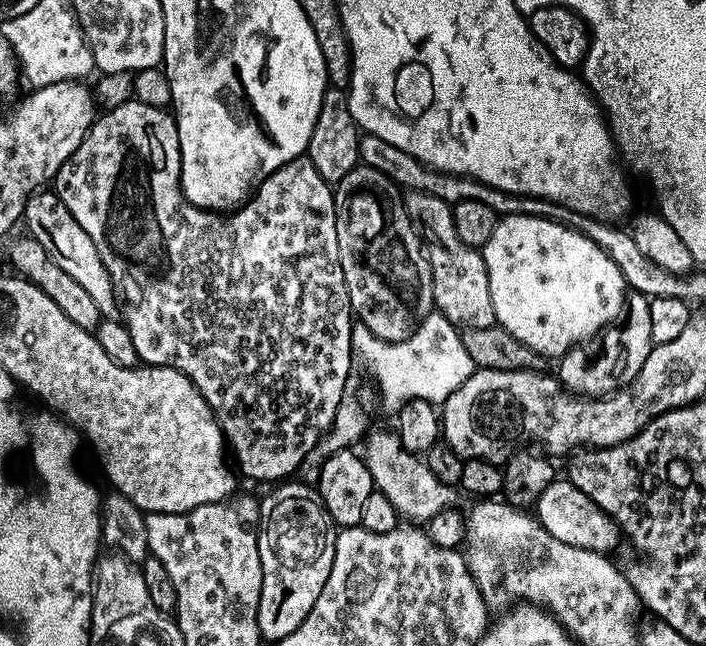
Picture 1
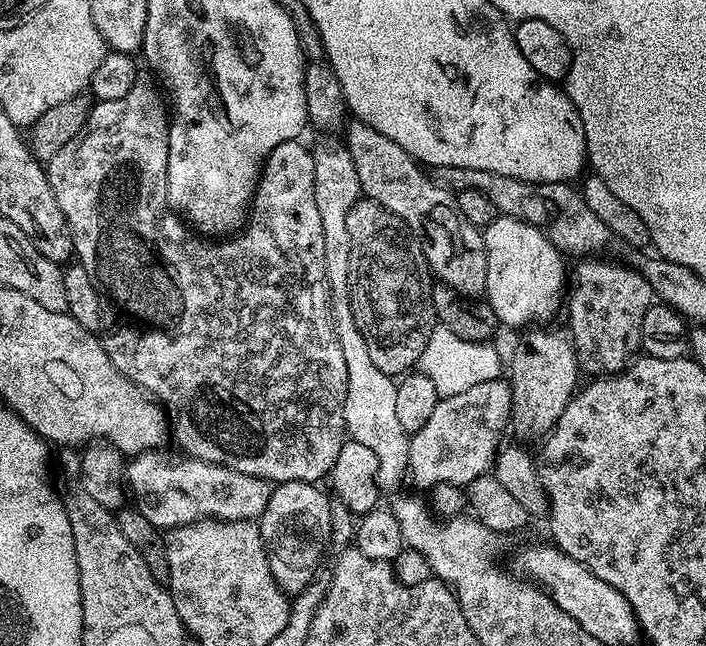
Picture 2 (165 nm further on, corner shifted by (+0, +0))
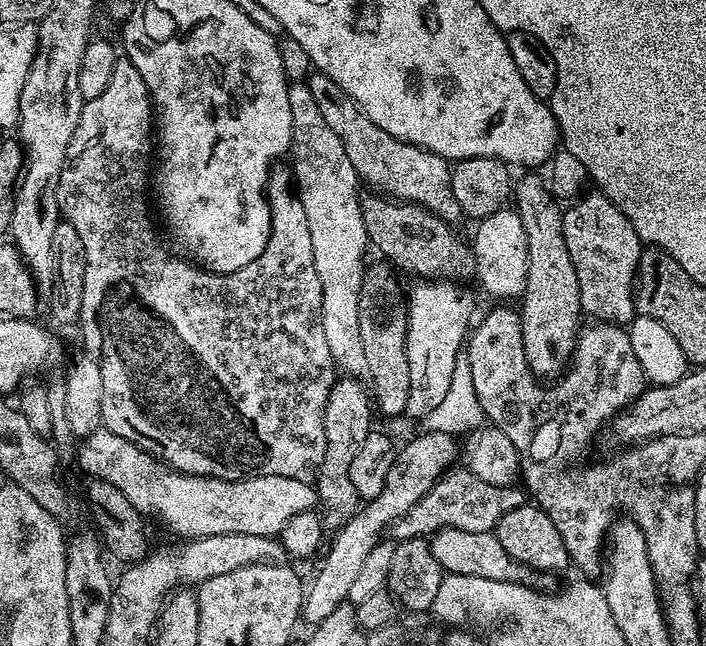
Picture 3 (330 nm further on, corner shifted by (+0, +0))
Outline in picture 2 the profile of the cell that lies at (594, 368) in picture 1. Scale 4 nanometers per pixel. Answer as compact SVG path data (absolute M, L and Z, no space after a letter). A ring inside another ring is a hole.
M584 258L576 269L570 272L570 287L566 292L567 327L572 333L572 345L576 351L576 362L581 373L589 372L589 377L614 376L624 371L641 351L642 320L646 310L654 302L652 288L641 272L627 263L615 264L604 258Z

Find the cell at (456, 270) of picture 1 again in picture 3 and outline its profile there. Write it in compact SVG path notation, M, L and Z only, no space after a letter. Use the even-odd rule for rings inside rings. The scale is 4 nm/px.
M313 71L306 83L310 94L314 94L314 102L318 102L318 110L322 110L326 117L330 130L342 138L350 166L354 166L357 177L363 183L365 180L372 187L369 189L373 193L383 194L393 200L406 200L409 204L421 204L442 220L455 222L461 219L458 202L451 190L452 169L449 161L425 148L402 142L394 138L394 134L386 134L386 130L374 126L364 111L326 74Z

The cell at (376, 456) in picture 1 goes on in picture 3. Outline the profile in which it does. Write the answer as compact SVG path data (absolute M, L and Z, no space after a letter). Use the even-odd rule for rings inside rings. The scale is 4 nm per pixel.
M289 83L288 93L292 123L290 167L296 194L302 202L302 210L306 210L306 222L310 222L314 270L318 270L318 282L322 282L322 334L326 334L326 346L330 346L333 365L339 371L341 368L345 377L364 378L368 375L368 367L362 350L362 333L358 330L358 306L366 262L364 251L369 251L370 245L360 209L362 192L356 189L358 177L354 166L350 166L350 158L346 158L342 138L330 130L307 83Z

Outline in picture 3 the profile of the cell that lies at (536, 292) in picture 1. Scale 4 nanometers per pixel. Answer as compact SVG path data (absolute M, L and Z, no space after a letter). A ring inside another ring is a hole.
M502 207L494 214L490 214L486 219L479 221L475 225L476 237L470 240L470 247L476 255L475 279L480 280L480 284L492 296L497 296L497 301L512 302L523 297L526 286L526 266L528 265L528 239L526 230L522 226L522 218L511 207Z

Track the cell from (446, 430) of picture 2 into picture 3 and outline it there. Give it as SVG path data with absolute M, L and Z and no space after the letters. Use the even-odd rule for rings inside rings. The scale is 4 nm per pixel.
M424 430L421 431L421 436L416 436L413 438L412 441L409 442L408 445L405 446L403 449L402 447L399 449L398 455L396 457L396 461L392 463L390 466L390 474L386 474L386 486L382 486L382 494L378 494L378 498L374 498L373 500L367 501L361 507L359 510L355 512L352 517L349 518L348 521L346 521L345 524L335 533L336 536L332 540L332 545L331 540L330 543L327 545L328 548L328 553L327 548L326 551L323 553L324 556L324 562L320 566L320 570L316 574L316 578L313 580L312 584L311 582L307 585L305 594L304 594L304 606L302 609L302 620L303 623L308 623L308 626L315 626L318 624L321 624L322 621L324 621L326 618L330 616L330 614L334 614L334 610L338 610L338 606L340 604L345 603L345 601L348 600L348 595L350 594L350 585L356 581L358 578L358 573L360 573L361 567L362 567L362 562L366 562L366 554L370 554L370 550L376 543L379 543L379 540L381 539L381 536L385 533L385 530L392 524L394 523L395 520L398 518L402 518L402 514L406 514L406 510L410 510L415 504L419 502L422 497L429 492L429 490L434 486L434 482L437 480L439 476L443 476L445 472L448 471L449 468L453 467L457 463L456 460L456 440L457 437L453 435L451 432L433 432L431 430Z

